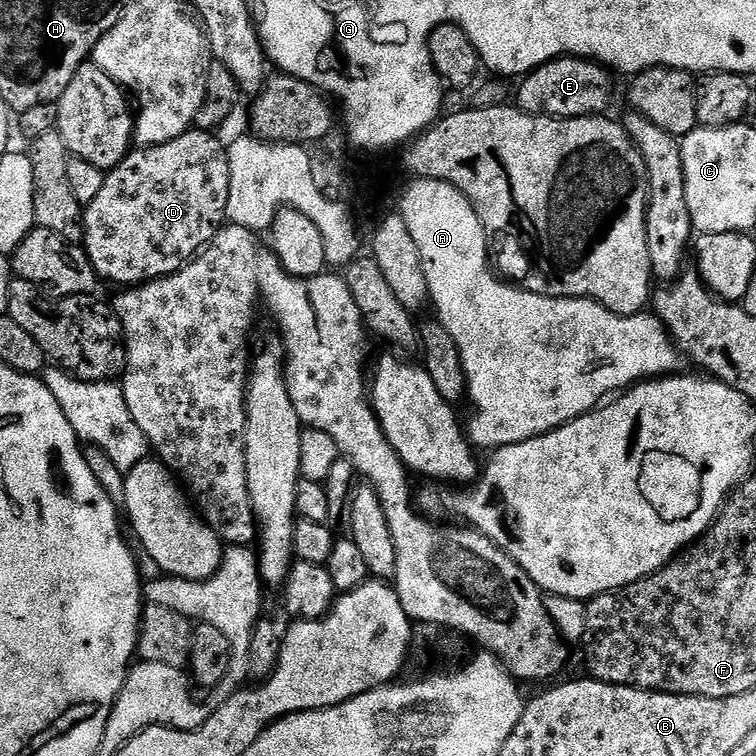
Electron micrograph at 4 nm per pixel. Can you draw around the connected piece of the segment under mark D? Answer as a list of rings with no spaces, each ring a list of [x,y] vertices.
[[[189,130],[170,142],[162,142],[158,146],[137,147],[129,151],[128,157],[117,168],[111,169],[102,182],[102,190],[94,202],[90,202],[84,210],[84,252],[90,258],[97,277],[101,281],[109,280],[116,286],[135,286],[146,284],[150,280],[160,280],[164,276],[172,276],[178,270],[185,268],[206,245],[219,234],[226,223],[227,198],[230,197],[230,162],[225,141],[220,141],[219,135],[208,130]]]

